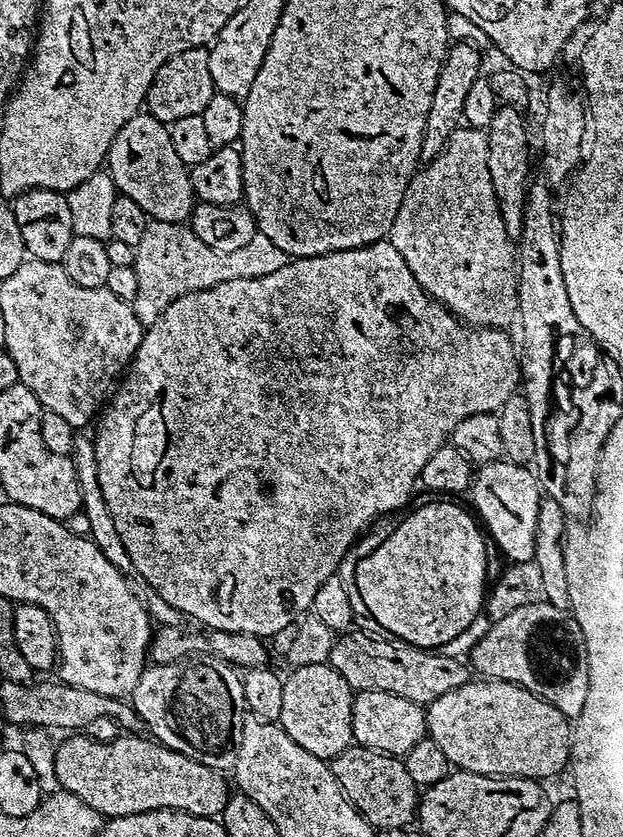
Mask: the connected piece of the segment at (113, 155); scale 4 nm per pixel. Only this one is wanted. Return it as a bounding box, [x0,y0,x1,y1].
[106,114,194,224]

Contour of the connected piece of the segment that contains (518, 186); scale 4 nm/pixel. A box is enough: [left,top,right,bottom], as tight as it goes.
[488,104,532,239]

